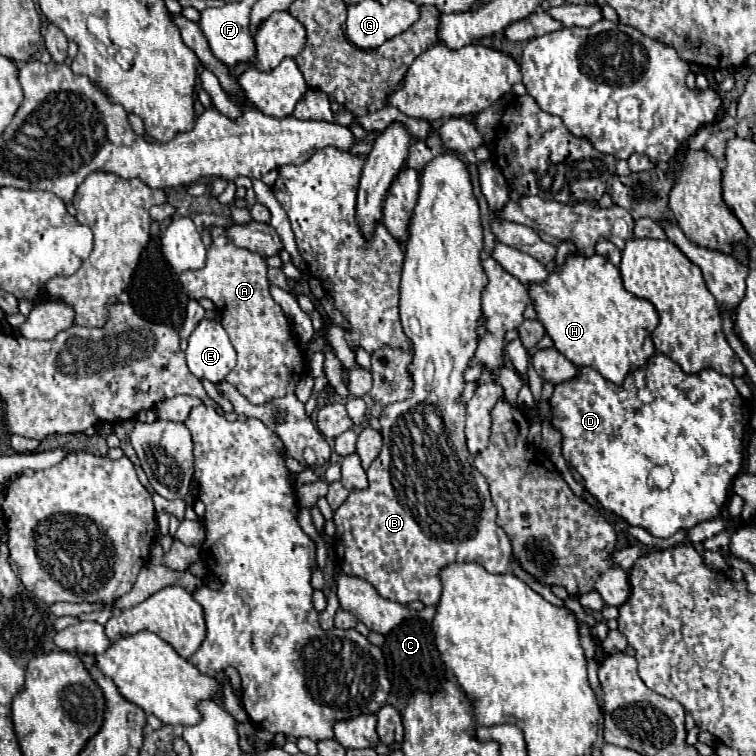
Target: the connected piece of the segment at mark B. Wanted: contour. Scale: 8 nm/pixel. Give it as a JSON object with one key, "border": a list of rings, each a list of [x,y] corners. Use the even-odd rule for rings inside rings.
{"border":[[[440,154],[436,156],[426,170],[420,174],[420,196],[418,204],[414,208],[412,220],[410,220],[410,238],[406,242],[406,256],[404,256],[404,272],[402,272],[402,284],[400,284],[400,320],[404,334],[412,342],[412,362],[410,362],[410,378],[412,378],[412,396],[384,406],[380,414],[380,424],[382,424],[382,450],[378,458],[372,462],[372,466],[366,470],[368,474],[368,488],[364,490],[352,490],[346,502],[338,508],[338,528],[336,528],[336,556],[340,562],[340,568],[348,576],[358,576],[366,582],[370,582],[382,598],[388,598],[392,602],[408,604],[414,600],[424,602],[426,606],[432,606],[438,602],[442,593],[442,584],[438,576],[438,570],[446,566],[448,562],[476,562],[484,566],[490,574],[506,574],[510,572],[510,556],[512,556],[512,546],[504,530],[496,524],[496,506],[490,498],[488,492],[488,482],[486,478],[474,468],[474,456],[470,456],[470,450],[466,448],[466,436],[464,436],[464,426],[466,426],[466,406],[460,402],[462,400],[462,390],[466,386],[464,382],[464,372],[468,370],[468,364],[476,352],[478,346],[478,324],[482,318],[482,292],[488,284],[488,278],[482,270],[480,264],[480,250],[482,250],[482,226],[480,226],[480,212],[478,212],[478,202],[472,194],[472,184],[466,166],[452,154]]]}

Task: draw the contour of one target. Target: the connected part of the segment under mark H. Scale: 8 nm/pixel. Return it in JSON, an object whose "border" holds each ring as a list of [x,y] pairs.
{"border":[[[570,254],[566,264],[556,264],[542,284],[528,284],[528,292],[554,348],[576,366],[590,366],[614,384],[622,384],[628,372],[644,366],[656,352],[650,338],[658,326],[656,308],[626,292],[620,270],[604,256]]]}

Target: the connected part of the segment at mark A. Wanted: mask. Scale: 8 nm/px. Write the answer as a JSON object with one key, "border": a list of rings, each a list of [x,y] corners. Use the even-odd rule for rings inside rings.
{"border":[[[212,228],[206,266],[180,274],[180,284],[190,298],[204,296],[220,310],[220,324],[228,332],[238,354],[236,368],[226,376],[226,382],[236,386],[252,404],[264,404],[266,400],[294,392],[298,380],[308,372],[306,358],[298,348],[290,322],[268,292],[270,282],[266,272],[268,266],[262,256],[246,248],[238,248],[226,236],[224,228]]]}

